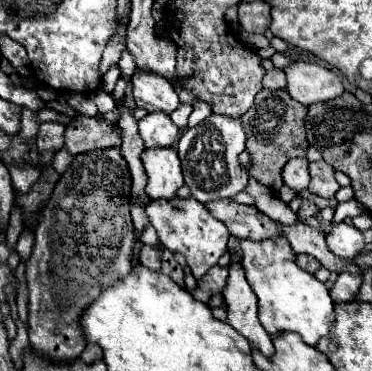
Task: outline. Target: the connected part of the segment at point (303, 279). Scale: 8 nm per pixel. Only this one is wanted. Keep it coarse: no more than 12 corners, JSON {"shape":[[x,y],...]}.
{"shape":[[286,237],[242,239],[268,333],[316,345],[334,321],[328,287]]}

